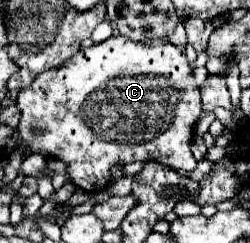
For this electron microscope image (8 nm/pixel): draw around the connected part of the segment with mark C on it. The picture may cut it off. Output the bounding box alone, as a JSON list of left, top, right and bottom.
[17,35,201,193]

